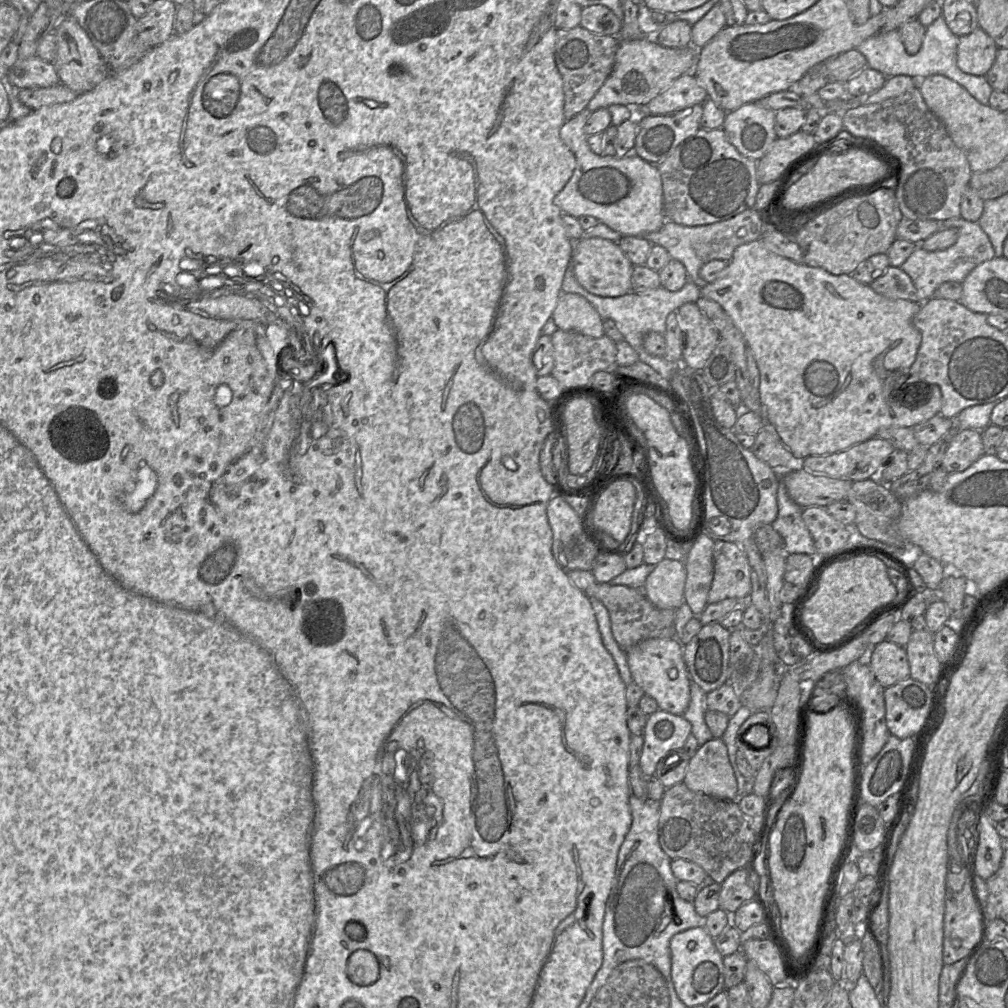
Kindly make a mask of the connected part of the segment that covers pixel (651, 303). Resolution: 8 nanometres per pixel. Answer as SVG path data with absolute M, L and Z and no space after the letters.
M570 261L561 286L562 293L575 293L583 296L596 309L602 319L611 319L622 333L624 340L637 352L638 360L649 365L664 379L668 380L678 368L678 362L671 362L663 357L655 357L647 353L643 346L644 336L650 332L664 334L666 318L679 307L686 303L696 303L700 295L700 287L692 281L687 281L678 291L668 291L663 287L654 288L640 293L632 291L618 297L602 297L588 292L576 279L573 265Z

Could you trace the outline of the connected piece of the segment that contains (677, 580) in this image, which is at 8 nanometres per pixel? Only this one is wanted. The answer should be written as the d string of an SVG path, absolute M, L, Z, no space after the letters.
M664 558L643 585L643 594L658 609L677 609L684 602L684 563Z

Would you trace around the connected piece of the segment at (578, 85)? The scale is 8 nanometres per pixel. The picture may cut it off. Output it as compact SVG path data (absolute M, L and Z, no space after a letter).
M582 26L557 29L555 62L563 80L566 121L584 110L612 72L619 37L599 35Z

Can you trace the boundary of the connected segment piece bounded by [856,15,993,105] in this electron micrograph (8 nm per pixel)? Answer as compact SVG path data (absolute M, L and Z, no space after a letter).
M941 15L926 28L921 48L914 55L906 52L898 30L879 32L862 42L856 50L866 58L868 67L881 72L886 77L906 75L921 80L932 75L942 75L964 87L979 103L988 105L993 89L985 76L970 75L959 69L957 65L958 43L959 37L952 33Z

